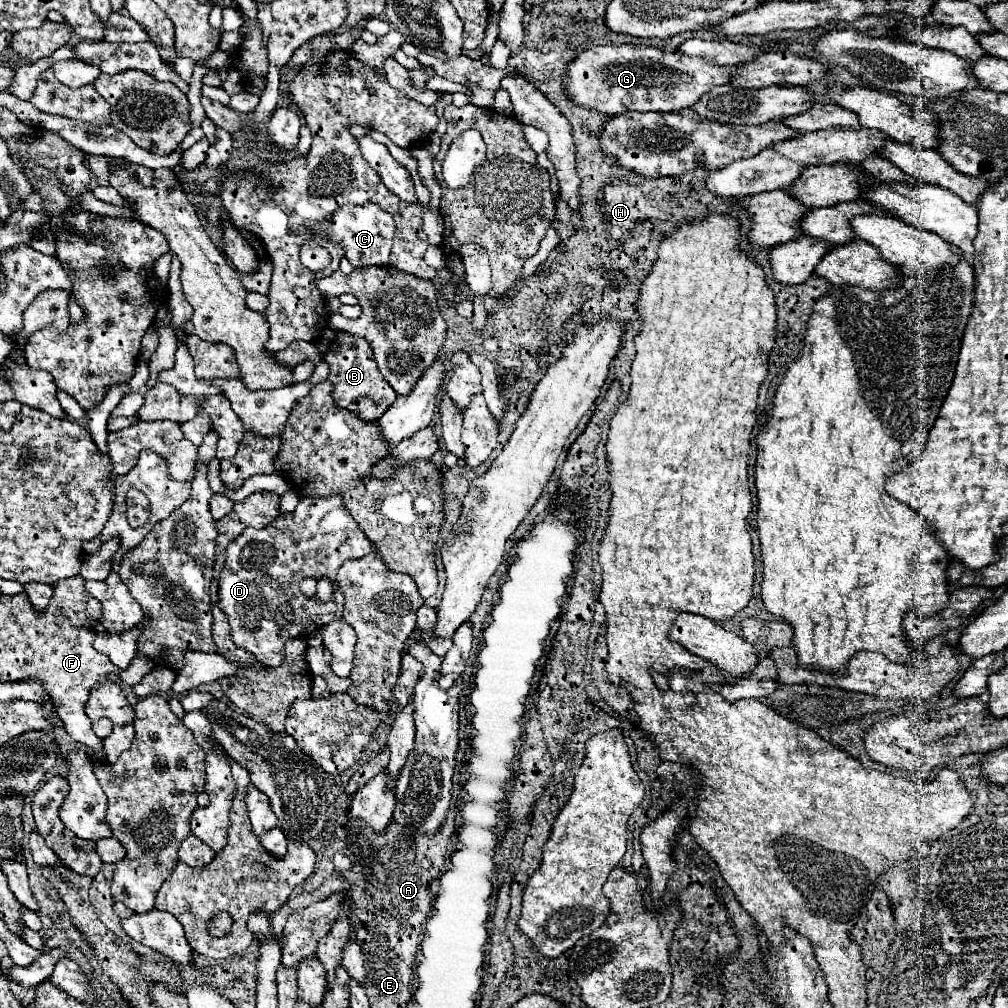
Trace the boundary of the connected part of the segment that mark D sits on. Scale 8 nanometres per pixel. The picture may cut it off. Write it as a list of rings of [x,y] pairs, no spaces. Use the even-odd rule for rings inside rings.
[[[333,494],[329,498],[301,498],[295,512],[277,516],[277,520],[273,520],[267,528],[247,528],[239,538],[229,544],[225,566],[219,576],[219,608],[231,618],[233,642],[249,654],[257,656],[257,660],[265,666],[277,668],[283,662],[285,642],[289,638],[309,636],[325,624],[339,620],[343,612],[343,594],[337,586],[335,596],[323,604],[317,598],[305,598],[299,590],[299,582],[305,576],[329,576],[331,580],[335,580],[335,574],[345,560],[361,558],[369,554],[369,550],[371,542],[367,540],[367,536],[363,536],[361,528],[355,524],[347,508],[343,508],[343,498],[339,494]]]

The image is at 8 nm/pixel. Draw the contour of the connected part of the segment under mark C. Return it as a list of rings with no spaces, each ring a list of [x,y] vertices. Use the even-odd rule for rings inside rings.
[[[343,204],[331,218],[313,226],[315,234],[327,234],[327,240],[341,246],[345,250],[345,258],[351,262],[353,268],[365,266],[387,266],[391,256],[391,240],[395,234],[395,222],[389,212],[379,208],[377,204]]]

